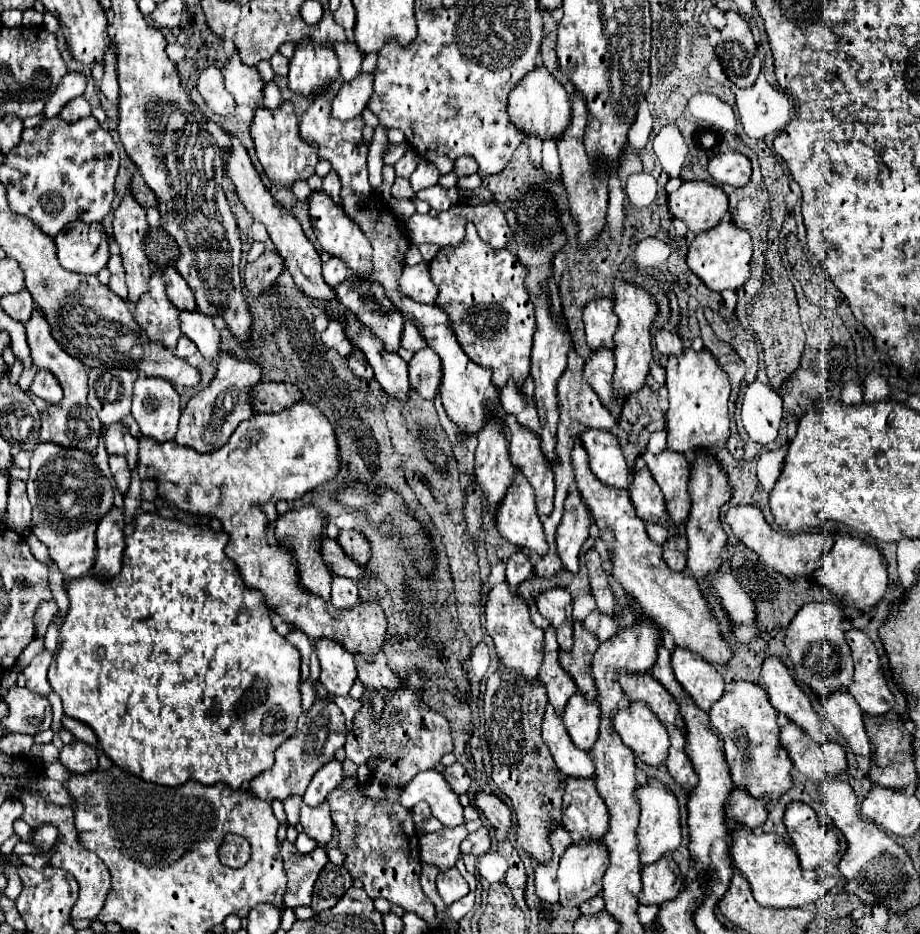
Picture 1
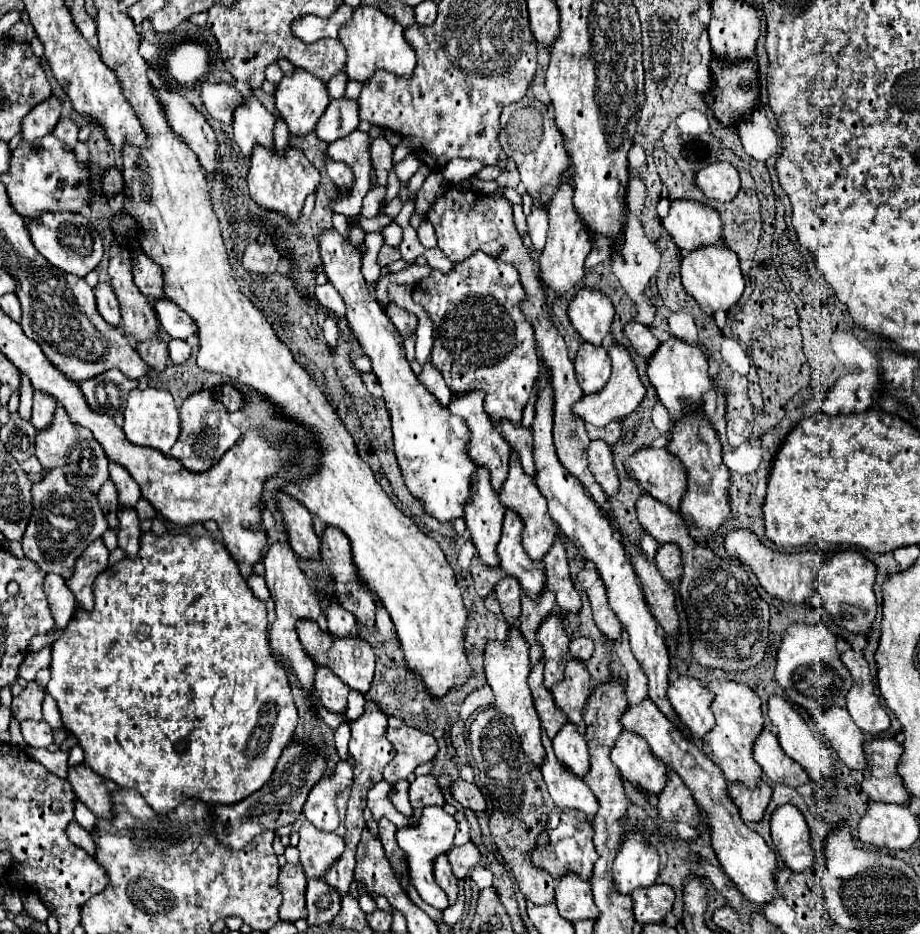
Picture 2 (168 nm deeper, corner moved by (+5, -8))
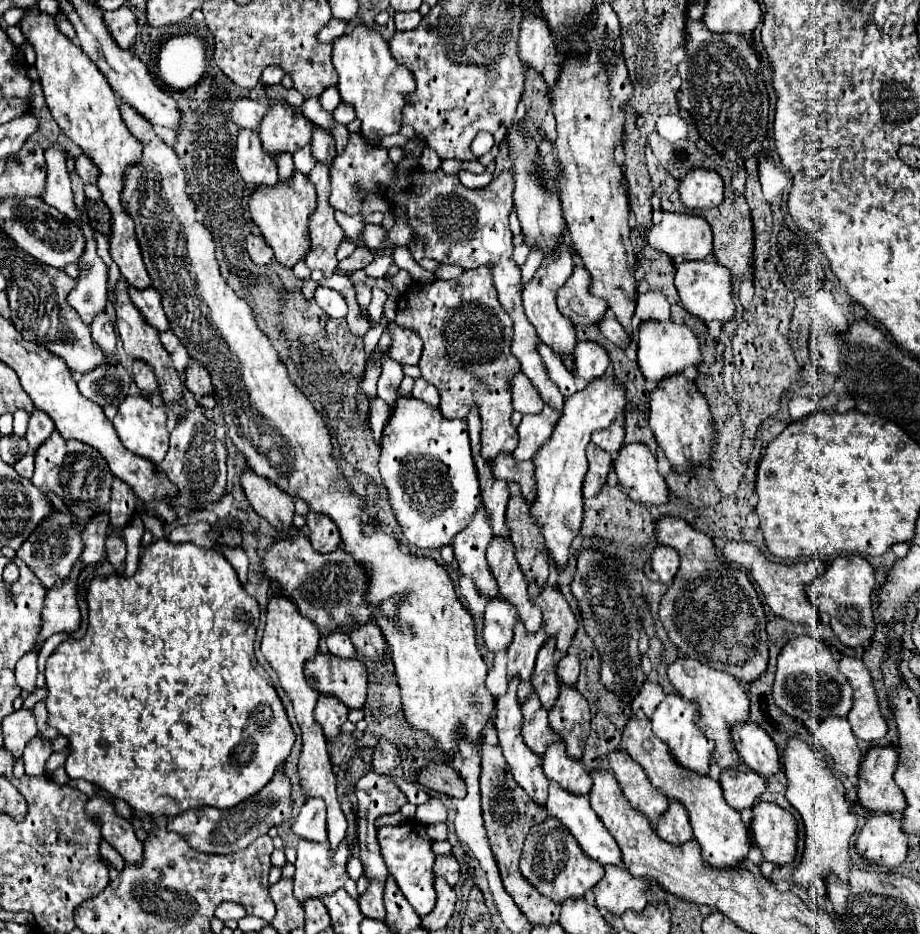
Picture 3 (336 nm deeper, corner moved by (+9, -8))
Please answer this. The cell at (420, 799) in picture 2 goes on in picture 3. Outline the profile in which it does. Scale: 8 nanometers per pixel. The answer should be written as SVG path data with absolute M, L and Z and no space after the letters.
M394 777L394 781L396 781L396 785L402 789L402 793L406 795L408 803L412 803L412 805L422 805L422 803L426 803L426 801L430 799L430 795L428 795L422 787L414 785L412 781L406 781L406 779L402 779L402 777Z

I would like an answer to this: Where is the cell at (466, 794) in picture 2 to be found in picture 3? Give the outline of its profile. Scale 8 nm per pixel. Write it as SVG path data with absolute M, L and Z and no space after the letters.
M432 763L420 771L418 781L428 789L438 791L440 795L456 799L466 797L466 781L450 765Z

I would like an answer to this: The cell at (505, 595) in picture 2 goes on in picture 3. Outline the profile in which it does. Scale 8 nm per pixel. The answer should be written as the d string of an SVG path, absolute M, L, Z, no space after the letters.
M500 595L494 599L488 599L486 613L484 613L484 641L490 651L500 651L508 649L512 643L512 629L516 623L518 615L514 615L514 607L506 603Z

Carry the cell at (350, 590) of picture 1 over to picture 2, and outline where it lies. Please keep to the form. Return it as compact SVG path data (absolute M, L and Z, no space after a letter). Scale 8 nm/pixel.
M340 603L338 607L328 607L326 619L328 619L328 631L334 637L340 637L340 639L348 637L352 635L352 629L356 629L354 615L350 615L350 611L346 611Z

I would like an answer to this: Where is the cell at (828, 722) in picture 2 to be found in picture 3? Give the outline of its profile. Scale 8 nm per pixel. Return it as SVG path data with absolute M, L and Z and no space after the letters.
M826 717L816 729L818 745L832 757L836 771L852 777L860 769L860 749L858 741L844 717Z

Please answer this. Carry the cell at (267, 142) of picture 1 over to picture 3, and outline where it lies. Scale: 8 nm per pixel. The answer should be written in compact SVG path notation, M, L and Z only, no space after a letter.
M294 171L290 181L286 181L286 183L280 181L274 187L258 187L258 191L252 193L252 197L250 197L252 221L258 225L266 243L274 249L274 255L282 265L294 267L294 263L302 255L306 255L306 251L310 247L310 241L306 239L308 215L314 211L314 207L316 207L314 185L300 171Z

